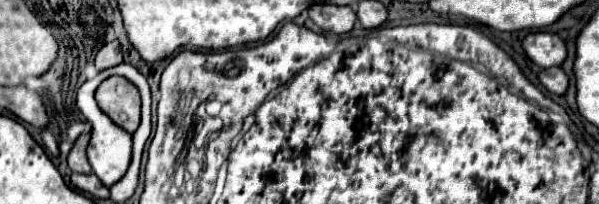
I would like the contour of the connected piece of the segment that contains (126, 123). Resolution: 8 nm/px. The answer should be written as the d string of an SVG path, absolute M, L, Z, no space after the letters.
M121 76L107 78L95 94L99 108L125 132L133 134L139 126L139 90Z

